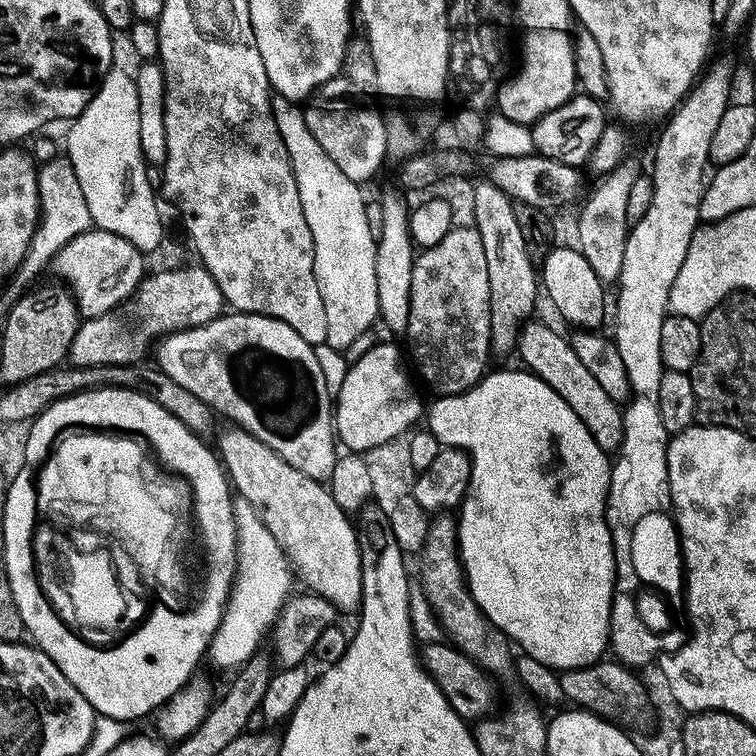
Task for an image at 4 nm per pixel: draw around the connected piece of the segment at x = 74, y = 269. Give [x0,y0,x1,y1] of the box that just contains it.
[50,230,146,320]

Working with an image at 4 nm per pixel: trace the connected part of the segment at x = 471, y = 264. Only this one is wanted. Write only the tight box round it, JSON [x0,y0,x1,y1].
[406,227,492,397]

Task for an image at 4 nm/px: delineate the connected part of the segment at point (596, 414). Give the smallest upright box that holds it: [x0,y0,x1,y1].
[518,323,624,453]

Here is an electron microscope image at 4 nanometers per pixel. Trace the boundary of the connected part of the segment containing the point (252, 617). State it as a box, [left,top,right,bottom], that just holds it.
[210,499,294,670]

